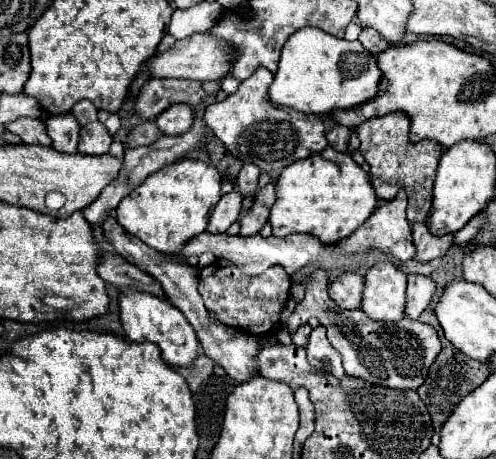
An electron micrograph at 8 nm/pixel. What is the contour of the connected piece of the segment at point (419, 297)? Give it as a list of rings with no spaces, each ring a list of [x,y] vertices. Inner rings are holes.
[[[407,275],[407,307],[405,313],[409,319],[417,319],[423,309],[429,305],[431,297],[435,293],[435,283],[431,277],[425,275]]]

